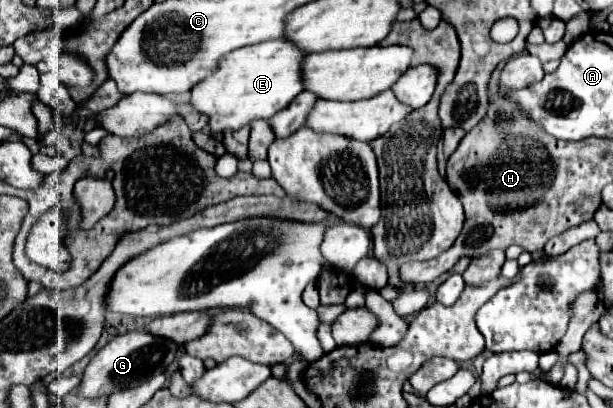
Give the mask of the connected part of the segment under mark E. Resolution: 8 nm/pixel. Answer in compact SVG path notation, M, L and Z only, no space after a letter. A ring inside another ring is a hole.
M273 39L235 49L219 59L215 73L191 89L189 105L195 113L207 115L207 127L211 135L223 135L225 131L237 131L245 125L251 125L257 119L269 119L303 91L303 79L299 71L303 57L305 53L285 39Z

